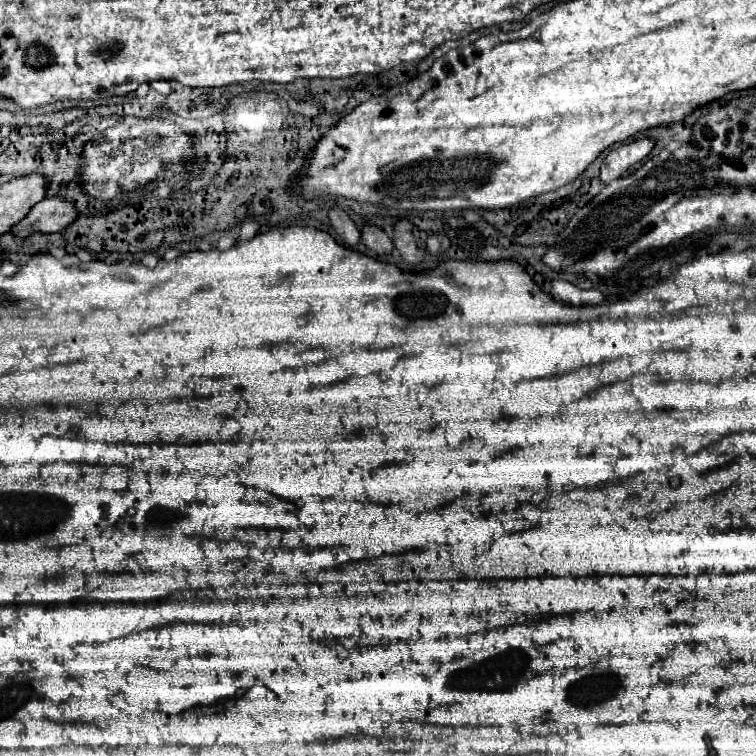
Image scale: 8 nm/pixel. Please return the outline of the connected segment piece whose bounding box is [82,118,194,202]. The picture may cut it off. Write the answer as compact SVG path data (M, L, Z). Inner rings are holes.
M136 120L136 138L128 142L94 142L86 144L84 150L84 168L82 182L84 192L90 198L108 202L120 192L132 192L138 186L144 186L154 180L154 176L164 170L168 164L182 164L186 156L192 156L192 138L184 134L176 124L168 124L166 120Z

